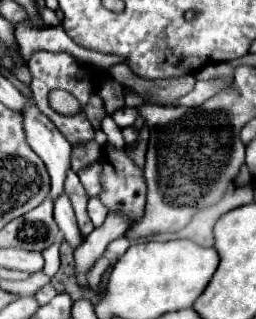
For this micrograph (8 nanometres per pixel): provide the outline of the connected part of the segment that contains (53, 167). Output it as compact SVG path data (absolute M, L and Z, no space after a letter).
M29 96L29 108L25 110L25 132L29 146L33 152L45 162L47 172L51 176L51 200L57 200L65 192L65 176L69 170L69 158L71 158L71 144L53 128L53 122L37 112L37 106L33 104L33 98Z

